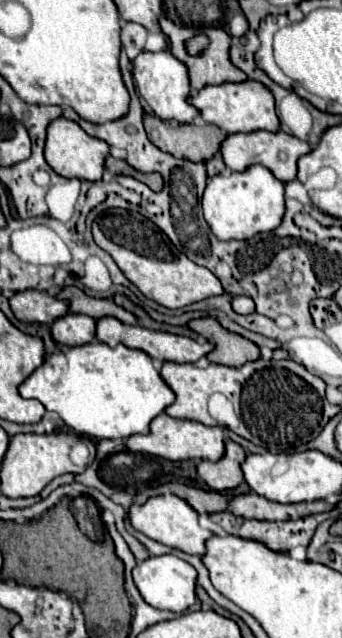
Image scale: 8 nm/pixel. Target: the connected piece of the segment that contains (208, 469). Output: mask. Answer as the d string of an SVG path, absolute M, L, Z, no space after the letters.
M226 440L226 454L218 462L202 460L198 464L198 476L216 492L232 490L244 482L244 474L240 470L246 452L232 440Z

